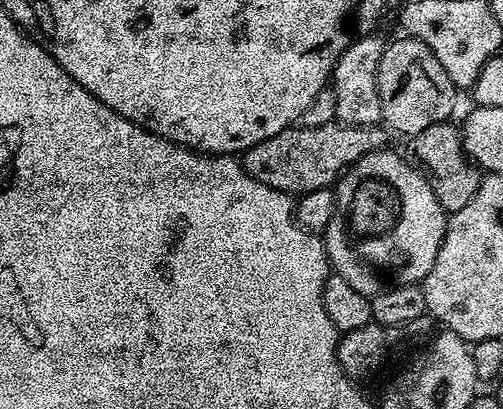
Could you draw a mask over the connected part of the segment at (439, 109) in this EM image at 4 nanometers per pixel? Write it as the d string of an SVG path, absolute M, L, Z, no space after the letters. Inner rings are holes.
M401 35L398 41L390 40L381 52L377 86L381 121L397 133L412 135L454 116L453 108L459 96L457 85L451 83L447 71L443 71L443 63L435 59L435 51L431 51L427 43L416 41L408 35Z

